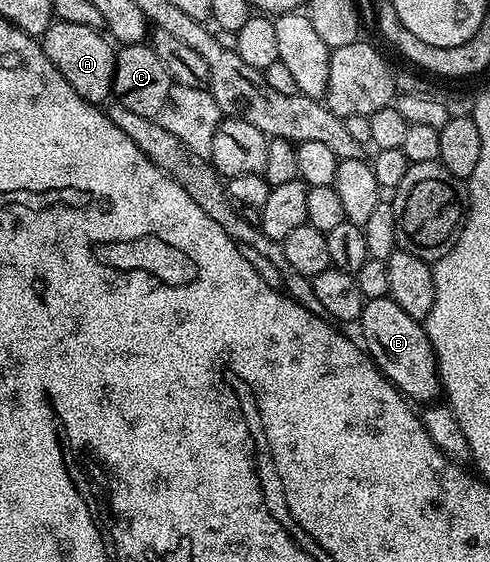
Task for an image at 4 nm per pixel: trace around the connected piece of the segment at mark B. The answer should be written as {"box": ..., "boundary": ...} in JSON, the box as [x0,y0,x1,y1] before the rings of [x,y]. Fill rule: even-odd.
{"box":[361,297,442,405],"boundary":[[[376,297],[367,299],[364,305],[361,327],[361,342],[366,354],[407,400],[430,405],[437,400],[434,399],[437,395],[439,398],[442,382],[438,380],[438,362],[426,336],[425,326],[419,320],[408,317],[408,313],[404,313],[396,301],[388,297]]]}

